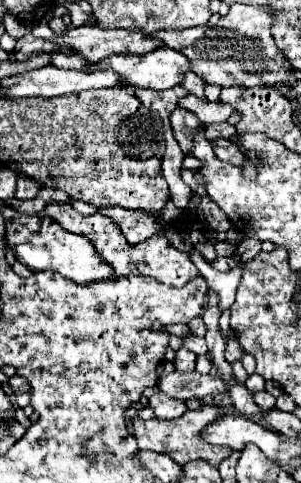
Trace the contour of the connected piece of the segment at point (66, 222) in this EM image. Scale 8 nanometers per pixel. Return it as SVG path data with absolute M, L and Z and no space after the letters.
M52 202L50 206L44 208L44 216L50 216L52 220L56 220L68 232L86 236L94 244L96 254L102 258L102 262L106 262L114 270L114 274L118 274L118 276L128 276L128 274L152 276L158 282L174 286L174 288L182 288L184 284L188 284L192 278L198 276L198 268L194 266L194 262L184 252L176 250L168 242L166 236L152 236L152 238L148 238L148 240L144 240L136 246L130 246L126 242L122 230L118 230L118 224L112 222L108 216L104 216L104 214L82 216L66 202Z

